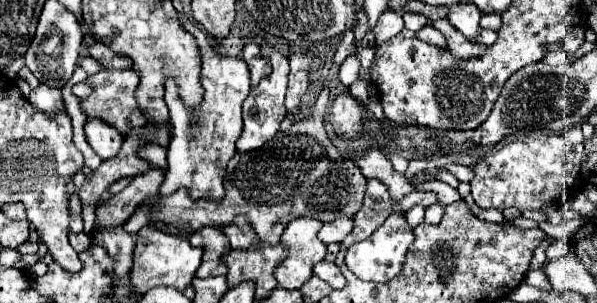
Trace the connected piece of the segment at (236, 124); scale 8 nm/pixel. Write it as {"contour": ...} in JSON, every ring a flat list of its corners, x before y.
{"contour":[[196,28,194,34,201,55,200,84,204,88,204,100,200,104,198,120,192,124,192,116,178,98,178,88,174,80,166,82,166,104,170,108,170,120,174,124,174,136,168,144,168,172,162,182,160,196,170,196,178,188,186,188,192,200,212,200,224,198,224,172,230,158,236,152,236,140,242,132,242,102,250,92,250,72,242,58,220,56,206,40,206,34]]}

